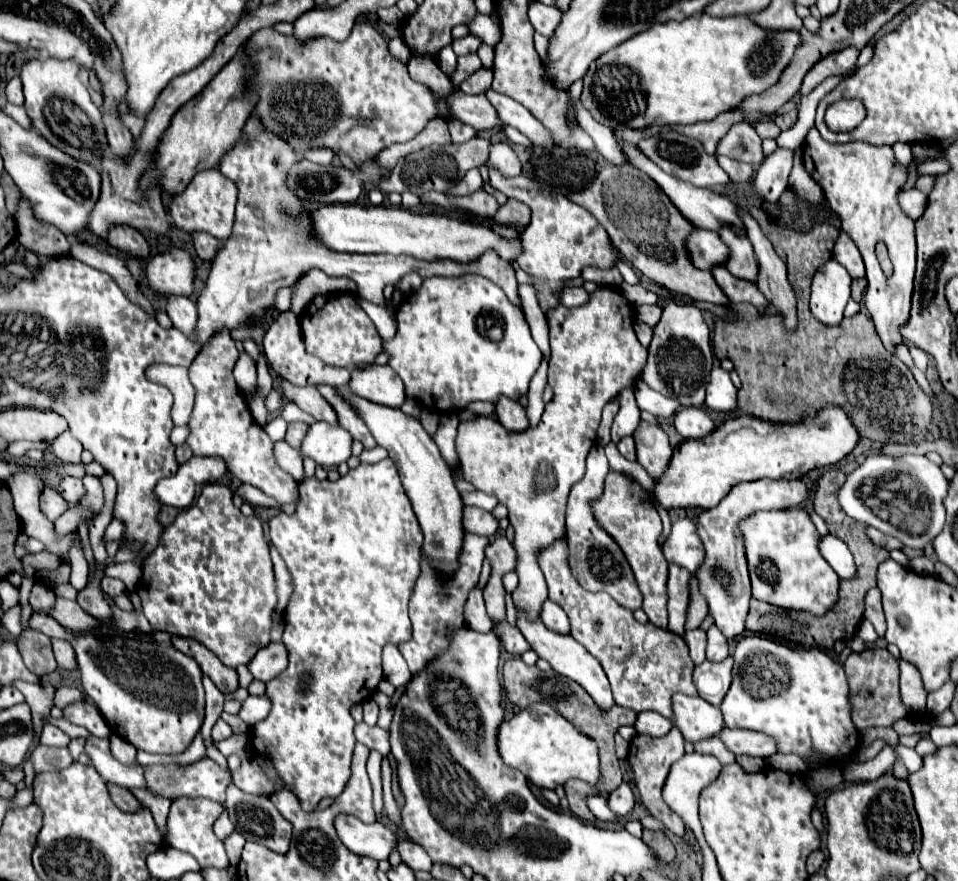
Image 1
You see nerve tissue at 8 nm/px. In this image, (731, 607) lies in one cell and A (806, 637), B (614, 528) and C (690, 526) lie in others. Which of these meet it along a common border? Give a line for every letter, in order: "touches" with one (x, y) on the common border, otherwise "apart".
A: touches (747, 615)
B: apart
C: touches (703, 547)

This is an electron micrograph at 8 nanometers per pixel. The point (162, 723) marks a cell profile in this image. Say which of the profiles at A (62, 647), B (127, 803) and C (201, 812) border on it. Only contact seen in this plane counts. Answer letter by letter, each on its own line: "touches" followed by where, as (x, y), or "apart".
A: touches (70, 646)
B: apart
C: apart

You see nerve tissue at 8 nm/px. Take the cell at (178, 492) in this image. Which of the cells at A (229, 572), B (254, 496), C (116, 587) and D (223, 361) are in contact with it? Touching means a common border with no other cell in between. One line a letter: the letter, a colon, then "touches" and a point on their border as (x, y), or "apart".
A: touches (211, 482)
B: apart
C: apart
D: touches (215, 457)

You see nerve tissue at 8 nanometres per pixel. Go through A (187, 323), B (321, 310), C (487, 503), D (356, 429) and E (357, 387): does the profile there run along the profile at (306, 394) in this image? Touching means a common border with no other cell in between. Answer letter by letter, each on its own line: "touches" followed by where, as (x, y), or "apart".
A: apart
B: apart
C: apart
D: touches (328, 403)
E: apart

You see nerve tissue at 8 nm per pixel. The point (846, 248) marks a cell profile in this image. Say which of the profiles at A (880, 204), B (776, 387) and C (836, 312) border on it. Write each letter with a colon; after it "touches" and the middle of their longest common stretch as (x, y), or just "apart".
A: touches (858, 249)
B: touches (834, 243)
C: touches (843, 266)

